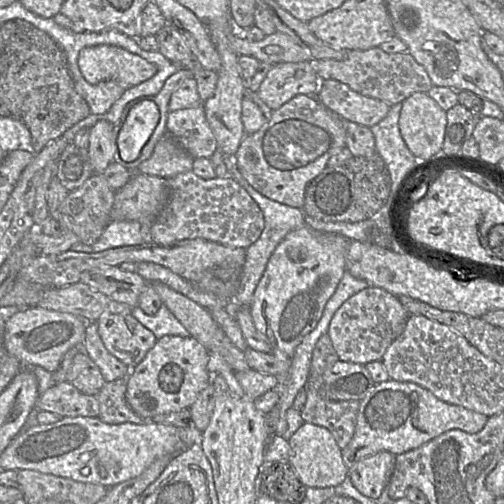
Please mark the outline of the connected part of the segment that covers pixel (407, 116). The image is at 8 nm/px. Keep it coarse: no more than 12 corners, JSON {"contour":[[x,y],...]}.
{"contour":[[428,93],[402,101],[399,132],[419,161],[442,153],[446,111]]}

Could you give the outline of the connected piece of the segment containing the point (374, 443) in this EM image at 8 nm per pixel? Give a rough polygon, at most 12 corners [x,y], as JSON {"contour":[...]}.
{"contour":[[389,379],[360,400],[342,449],[350,469],[488,418]]}

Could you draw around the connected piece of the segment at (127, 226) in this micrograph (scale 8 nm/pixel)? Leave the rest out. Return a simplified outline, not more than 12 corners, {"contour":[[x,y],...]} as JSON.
{"contour":[[111,220],[92,253],[144,243],[138,221]]}

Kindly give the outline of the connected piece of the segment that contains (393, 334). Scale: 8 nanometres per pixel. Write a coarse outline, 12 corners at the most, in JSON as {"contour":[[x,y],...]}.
{"contour":[[369,286],[348,298],[327,331],[339,360],[381,360],[408,313]]}

